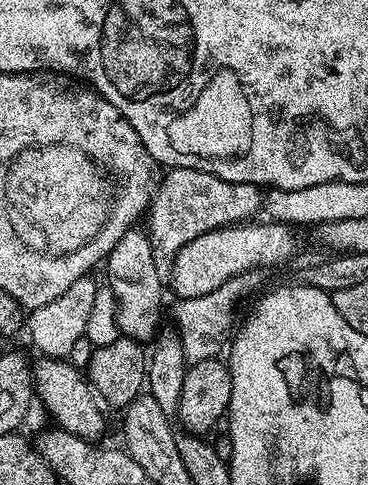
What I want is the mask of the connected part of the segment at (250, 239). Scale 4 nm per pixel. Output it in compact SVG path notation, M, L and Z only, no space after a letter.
M245 221L240 225L218 227L216 231L203 233L195 241L183 245L173 262L171 278L178 300L194 299L218 289L229 278L261 268L273 269L288 264L297 254L299 246L293 236L294 228L288 223Z

